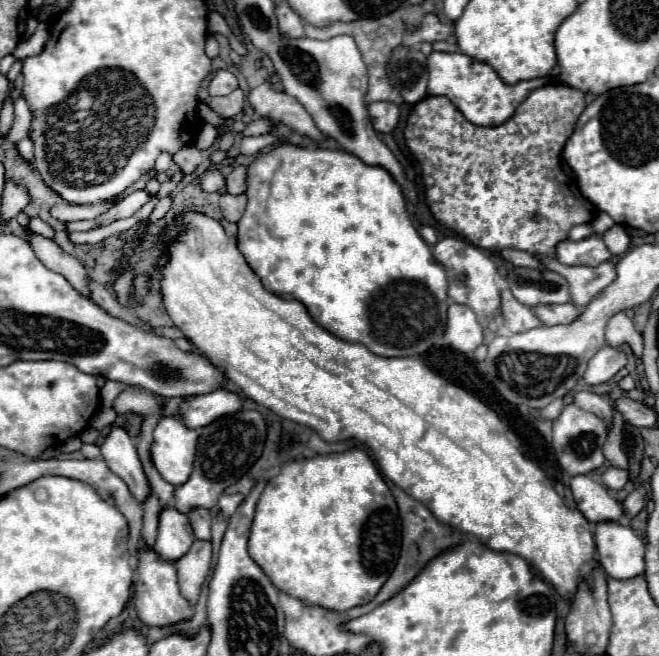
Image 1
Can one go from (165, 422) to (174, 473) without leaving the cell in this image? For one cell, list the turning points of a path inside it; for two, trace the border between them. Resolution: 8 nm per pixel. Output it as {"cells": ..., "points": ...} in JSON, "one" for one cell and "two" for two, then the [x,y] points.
{"cells":"one","points":[[175,442]]}

